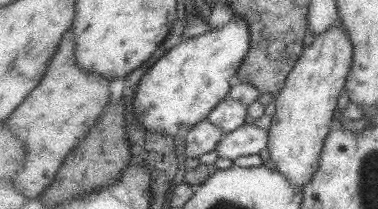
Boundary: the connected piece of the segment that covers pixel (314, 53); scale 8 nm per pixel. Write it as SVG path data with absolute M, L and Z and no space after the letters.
M339 21L335 22L334 26L330 26L327 32L316 36L312 44L303 50L303 56L296 63L296 67L288 76L286 86L275 100L276 113L272 116L268 149L276 168L294 186L303 188L319 172L323 142L328 134L328 122L332 120L336 98L340 96L340 90L346 85L348 74L351 73L352 49L351 41L344 32L343 26L339 24Z

